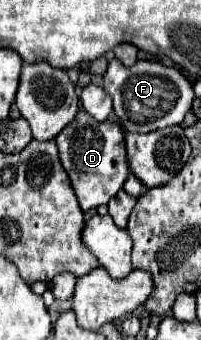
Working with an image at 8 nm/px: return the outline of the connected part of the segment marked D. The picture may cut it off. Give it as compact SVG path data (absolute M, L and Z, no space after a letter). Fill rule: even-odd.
M79 110L73 124L59 132L55 138L59 146L59 156L69 180L73 184L75 196L83 212L107 204L129 178L129 162L125 156L125 134L115 122L97 122L85 110Z

